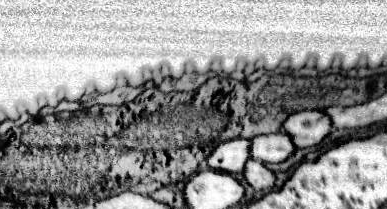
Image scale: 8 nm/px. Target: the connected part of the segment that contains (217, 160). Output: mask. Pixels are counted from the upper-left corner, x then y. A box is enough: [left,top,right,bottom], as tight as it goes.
[207,139,249,175]

